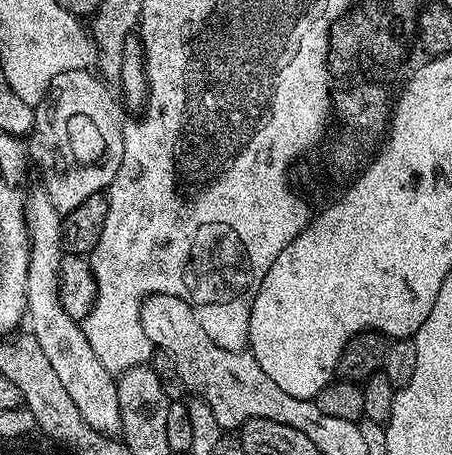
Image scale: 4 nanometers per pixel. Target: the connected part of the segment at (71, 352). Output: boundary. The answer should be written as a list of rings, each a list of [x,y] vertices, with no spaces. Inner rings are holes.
[[[37,189],[28,199],[28,207],[23,208],[22,219],[28,222],[28,243],[32,248],[26,251],[26,266],[28,269],[28,308],[26,316],[30,333],[42,345],[42,353],[46,353],[50,365],[54,365],[54,373],[58,373],[58,381],[86,423],[96,431],[107,436],[119,436],[120,410],[118,409],[117,380],[113,372],[102,365],[100,358],[90,349],[90,341],[86,341],[84,328],[77,320],[66,313],[60,304],[60,261],[62,258],[62,240],[60,228],[62,215],[51,204],[50,197],[43,189]]]

